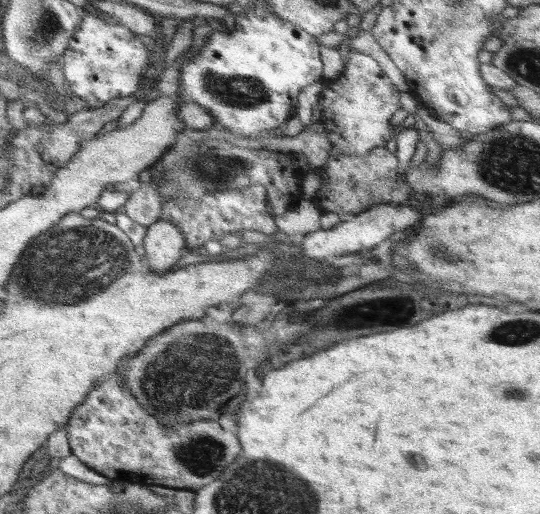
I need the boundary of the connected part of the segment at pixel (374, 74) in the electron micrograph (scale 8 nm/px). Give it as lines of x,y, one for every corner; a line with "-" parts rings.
350,51
344,65
342,74
333,80
326,81
319,97
320,122
324,124
324,132
331,146
339,150
339,154
353,154
364,156
369,150
376,147
384,147
386,142
394,137
396,126
390,119
396,110
401,108
397,86
386,76
382,67
367,54
358,51

